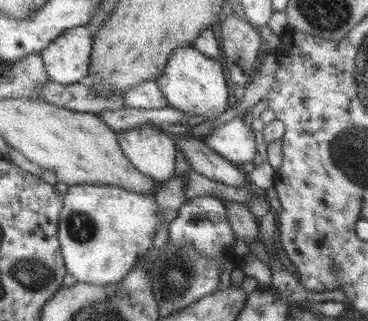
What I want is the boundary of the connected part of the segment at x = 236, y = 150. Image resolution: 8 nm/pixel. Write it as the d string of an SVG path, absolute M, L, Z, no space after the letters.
M241 116L220 124L201 140L211 151L238 166L254 161L255 137Z

